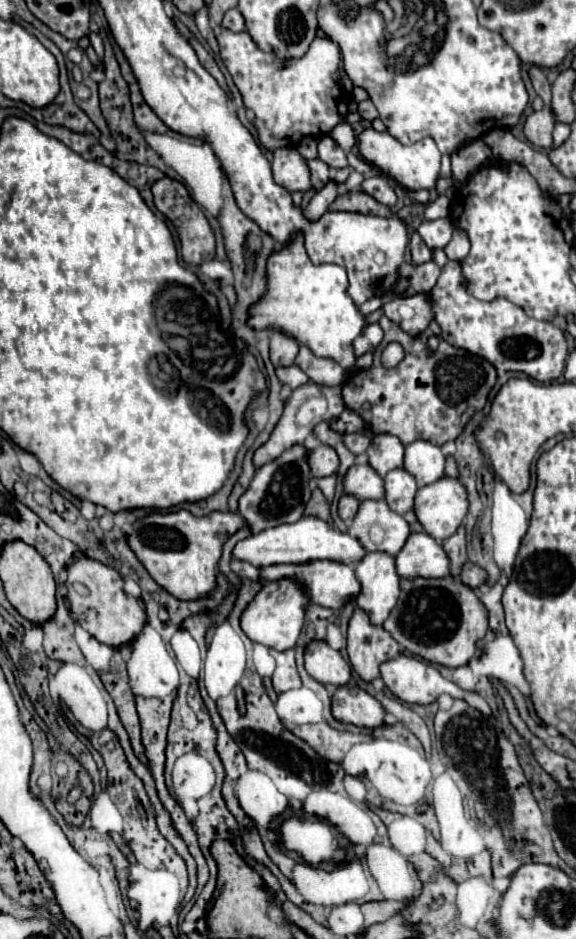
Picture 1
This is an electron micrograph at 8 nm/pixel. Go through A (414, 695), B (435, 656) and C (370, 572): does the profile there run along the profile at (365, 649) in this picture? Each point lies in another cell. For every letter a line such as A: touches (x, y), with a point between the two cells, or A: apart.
A: touches (387, 660)
B: touches (392, 635)
C: touches (367, 614)

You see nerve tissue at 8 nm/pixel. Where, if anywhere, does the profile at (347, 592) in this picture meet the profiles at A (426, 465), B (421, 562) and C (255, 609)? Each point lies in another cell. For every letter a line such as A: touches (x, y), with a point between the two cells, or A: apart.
A: apart
B: apart
C: touches (308, 588)

